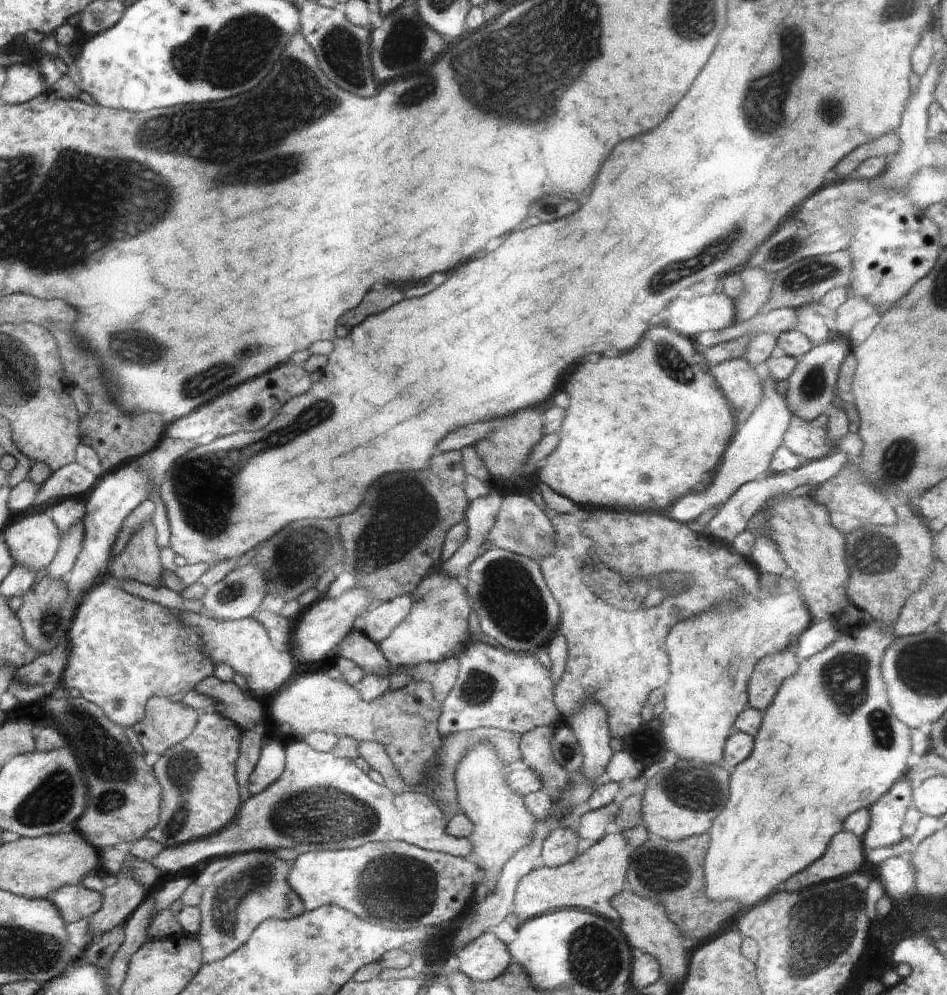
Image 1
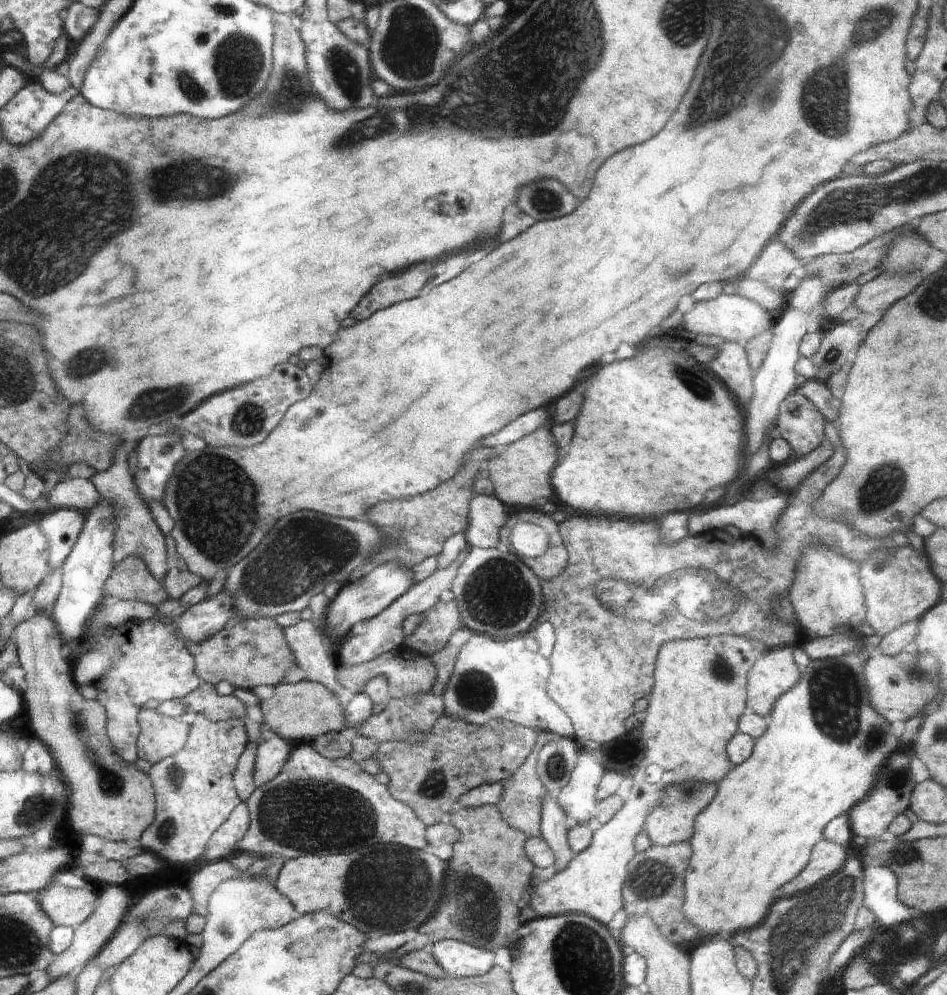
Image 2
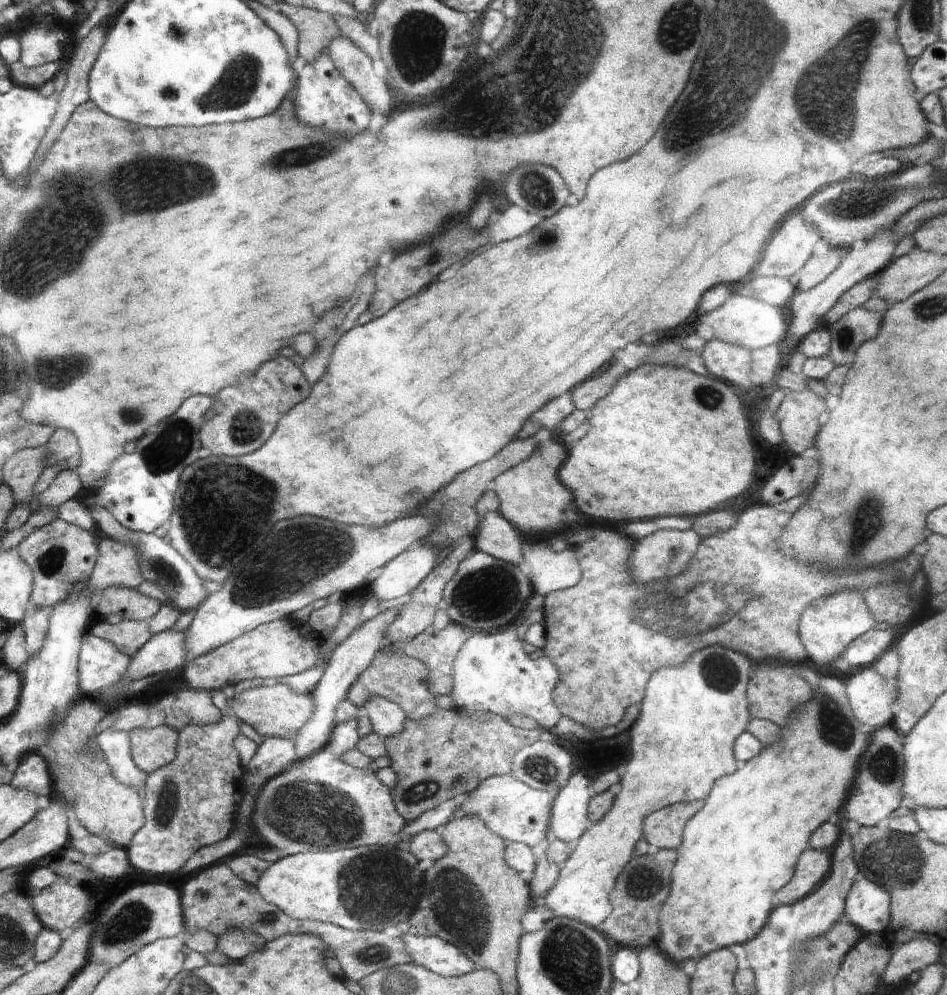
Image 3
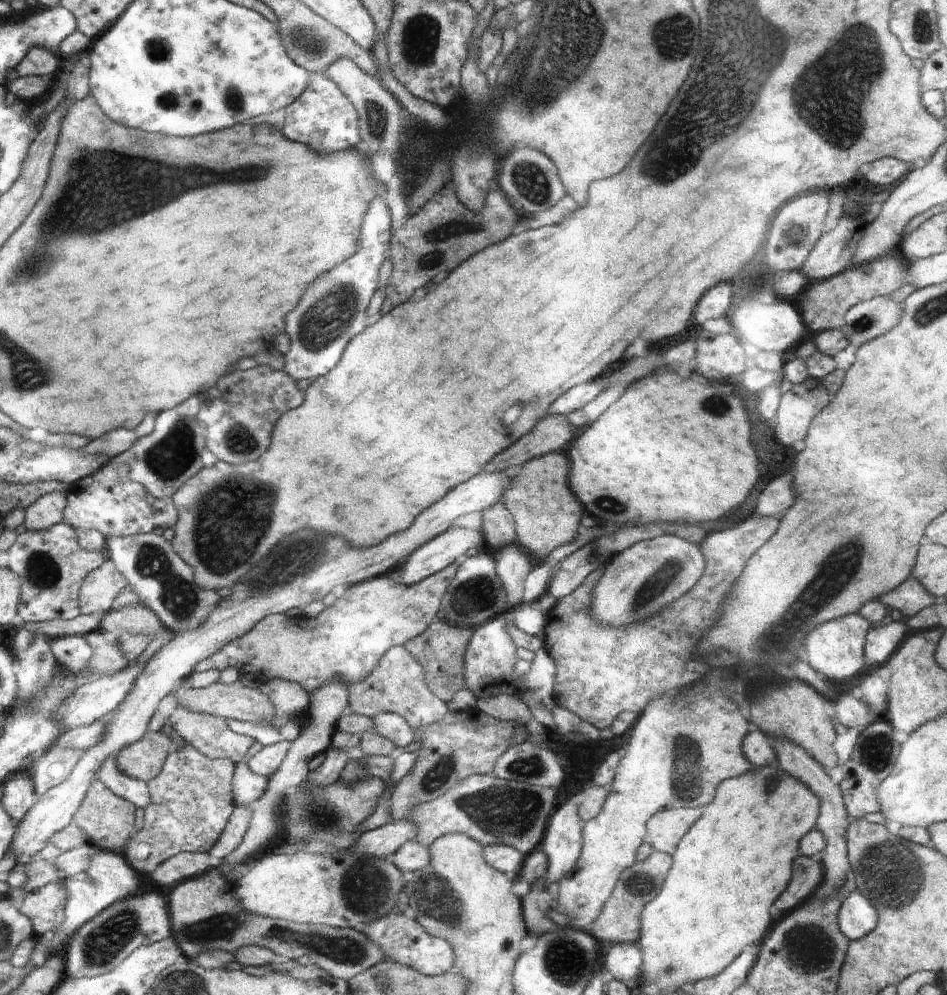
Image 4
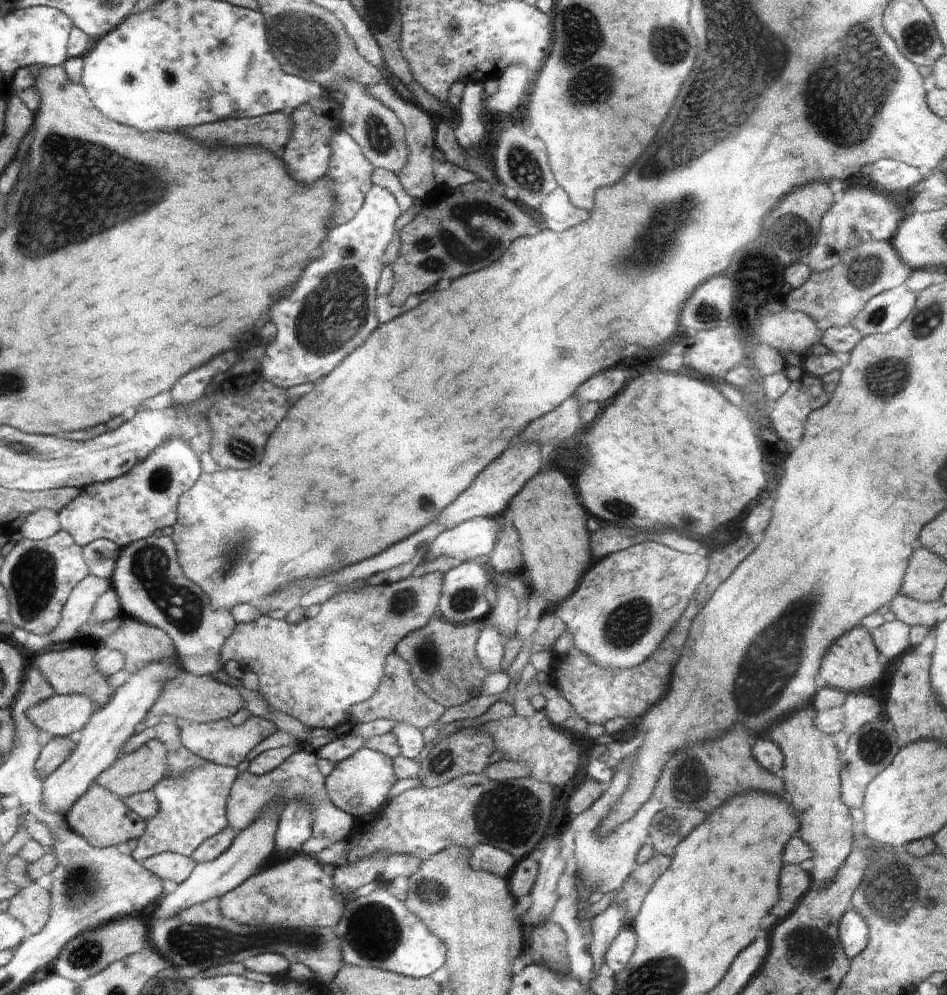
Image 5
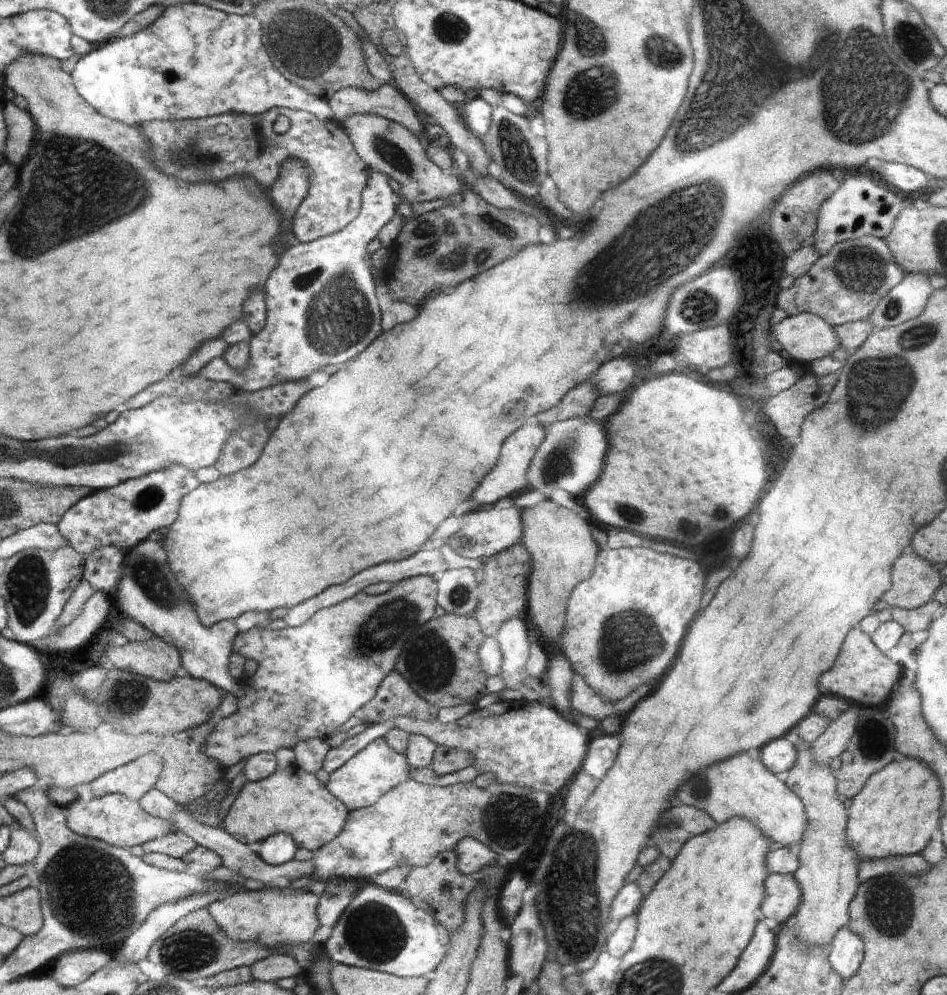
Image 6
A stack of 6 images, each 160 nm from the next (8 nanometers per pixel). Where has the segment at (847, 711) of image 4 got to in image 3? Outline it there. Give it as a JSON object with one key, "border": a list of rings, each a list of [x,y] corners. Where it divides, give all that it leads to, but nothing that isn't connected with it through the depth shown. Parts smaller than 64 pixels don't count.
{"border":[[[862,668],[847,680],[848,706],[862,724],[882,728],[892,722],[892,704],[898,698],[894,688],[886,688],[886,680],[872,668]]]}

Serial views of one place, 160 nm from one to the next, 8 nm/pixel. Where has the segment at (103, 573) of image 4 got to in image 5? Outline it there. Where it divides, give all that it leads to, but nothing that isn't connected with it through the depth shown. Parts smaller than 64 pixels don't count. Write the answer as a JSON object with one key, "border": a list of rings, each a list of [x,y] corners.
{"border":[[[92,574],[86,577],[73,589],[68,603],[64,606],[61,622],[57,628],[46,637],[28,634],[26,650],[30,650],[32,654],[32,652],[40,652],[42,648],[50,644],[68,646],[78,642],[78,638],[82,638],[80,630],[85,627],[84,622],[90,620],[95,610],[94,606],[110,588],[112,588],[112,582],[109,579],[98,578]]]}

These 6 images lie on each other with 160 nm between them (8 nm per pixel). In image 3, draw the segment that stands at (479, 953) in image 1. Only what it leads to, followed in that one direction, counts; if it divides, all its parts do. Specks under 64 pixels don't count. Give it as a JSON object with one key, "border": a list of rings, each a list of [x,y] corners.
{"border":[[[404,936],[404,940],[414,964],[420,964],[442,976],[462,976],[476,968],[476,964],[462,950],[436,936]]]}

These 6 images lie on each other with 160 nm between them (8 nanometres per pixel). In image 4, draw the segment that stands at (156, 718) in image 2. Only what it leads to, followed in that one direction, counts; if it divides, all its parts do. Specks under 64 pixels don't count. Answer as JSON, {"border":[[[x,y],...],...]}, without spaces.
{"border":[[[150,731],[118,754],[120,770],[135,779],[148,782],[161,773],[169,756],[170,736],[163,731]]]}

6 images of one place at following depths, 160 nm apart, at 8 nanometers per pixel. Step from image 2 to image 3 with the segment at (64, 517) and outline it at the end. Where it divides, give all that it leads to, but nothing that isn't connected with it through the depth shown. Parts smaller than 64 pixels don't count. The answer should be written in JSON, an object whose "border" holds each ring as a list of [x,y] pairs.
{"border":[[[60,519],[28,534],[17,549],[33,574],[33,592],[30,596],[33,606],[52,609],[58,602],[65,601],[76,588],[88,588],[98,562],[98,543],[97,535],[88,534],[86,530]]]}

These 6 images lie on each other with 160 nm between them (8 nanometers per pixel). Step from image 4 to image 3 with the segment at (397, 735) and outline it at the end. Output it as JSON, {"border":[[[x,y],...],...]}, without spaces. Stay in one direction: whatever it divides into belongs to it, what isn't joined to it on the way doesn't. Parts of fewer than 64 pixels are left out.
{"border":[[[374,696],[362,707],[363,714],[367,716],[372,724],[372,730],[382,739],[396,736],[405,729],[407,718],[398,704]]]}

